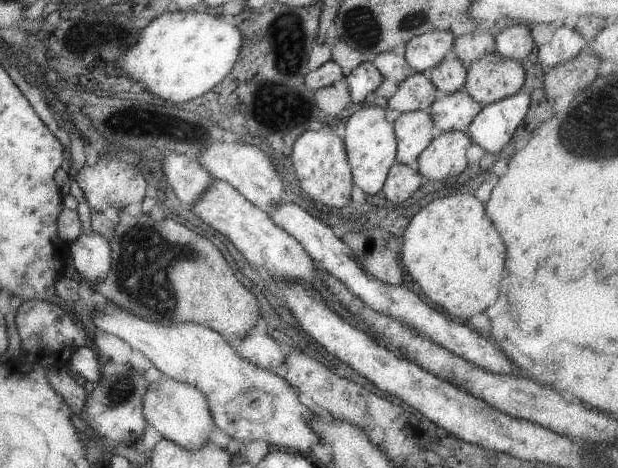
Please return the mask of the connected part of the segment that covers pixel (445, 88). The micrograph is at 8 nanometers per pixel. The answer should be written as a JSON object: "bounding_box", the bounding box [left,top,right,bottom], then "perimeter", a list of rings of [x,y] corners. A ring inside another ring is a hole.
{"bounding_box":[429,55,466,94],"perimeter":[[[447,55],[431,68],[429,81],[439,94],[453,93],[464,86],[466,71],[455,55]]]}

